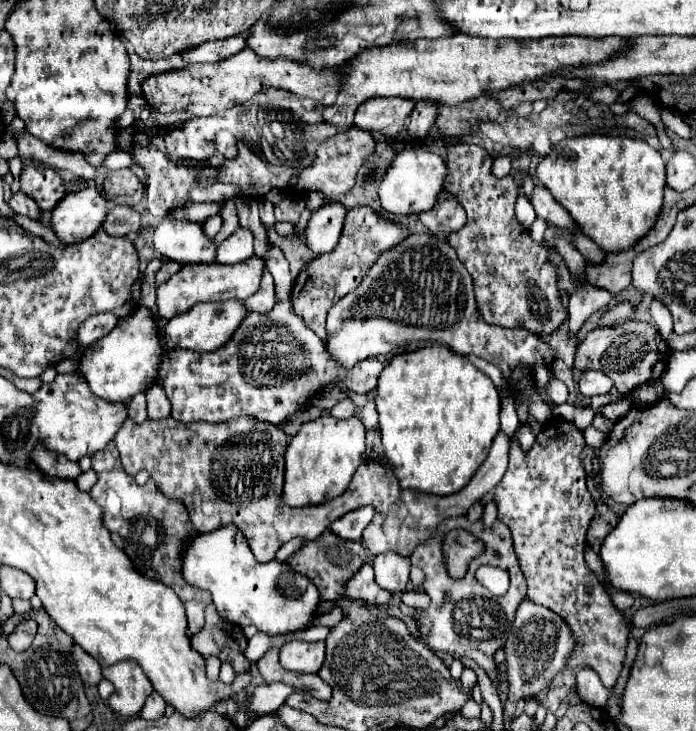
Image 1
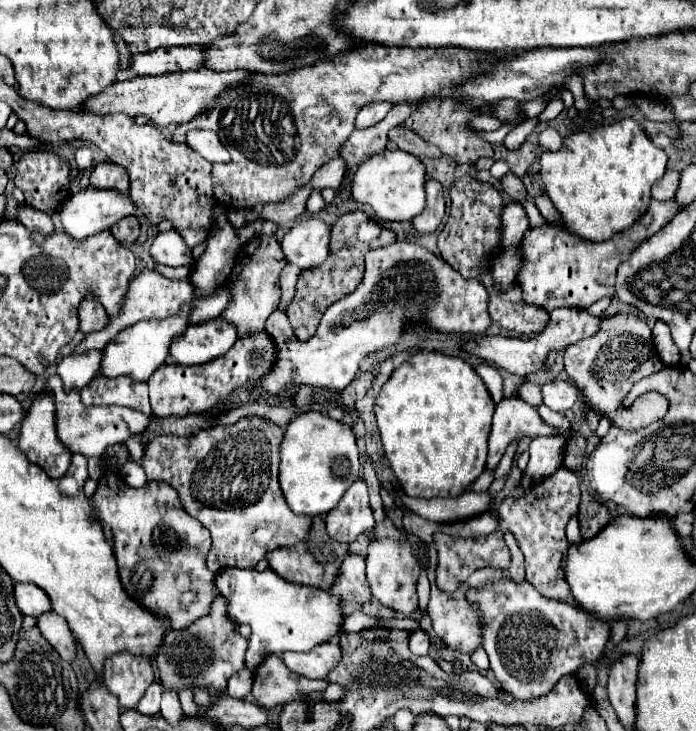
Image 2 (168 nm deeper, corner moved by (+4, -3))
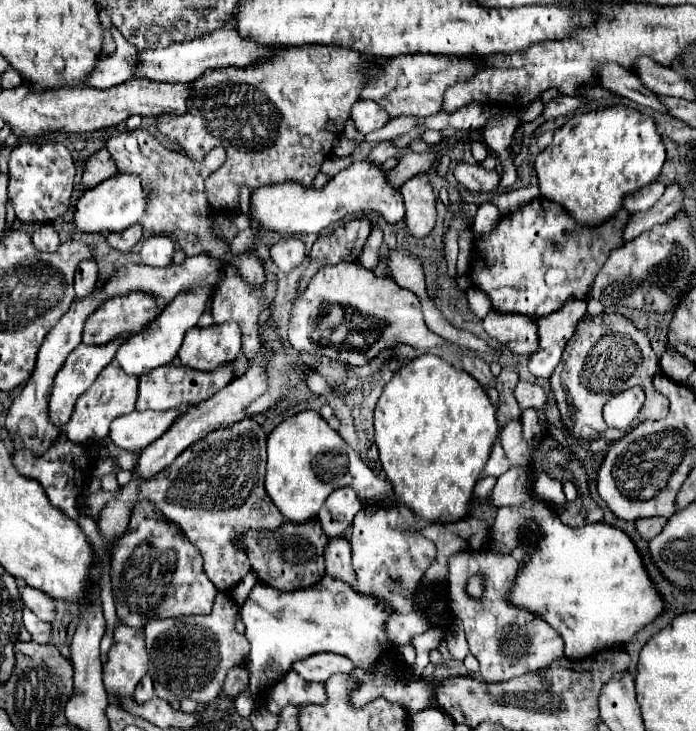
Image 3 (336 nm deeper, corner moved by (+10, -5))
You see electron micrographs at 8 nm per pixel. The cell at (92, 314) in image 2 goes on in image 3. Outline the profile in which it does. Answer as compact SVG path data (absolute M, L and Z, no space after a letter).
M84 259L74 275L74 291L76 297L86 297L94 291L98 281L98 265L94 259Z

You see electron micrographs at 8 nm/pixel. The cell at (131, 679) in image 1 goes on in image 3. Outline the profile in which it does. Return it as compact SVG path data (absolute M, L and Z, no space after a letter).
M118 623L114 643L104 665L104 687L112 695L132 695L148 671L148 653L144 631Z

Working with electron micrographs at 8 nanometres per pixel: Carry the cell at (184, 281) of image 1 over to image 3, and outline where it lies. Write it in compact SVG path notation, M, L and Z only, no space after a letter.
M142 291L108 299L94 315L90 315L90 319L86 319L82 343L106 345L122 333L136 333L144 329L156 313L156 299L142 295Z

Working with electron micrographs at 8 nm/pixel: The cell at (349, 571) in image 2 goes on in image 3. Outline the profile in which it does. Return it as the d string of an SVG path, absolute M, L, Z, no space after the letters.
M344 535L328 539L326 551L324 551L326 573L330 577L342 579L346 583L354 583L354 569L352 569L350 555L352 555L350 553L350 541Z

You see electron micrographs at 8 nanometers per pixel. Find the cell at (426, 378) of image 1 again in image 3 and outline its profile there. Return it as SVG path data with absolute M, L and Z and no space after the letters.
M420 355L416 357L414 361L410 361L408 365L404 365L392 379L390 383L384 387L380 399L378 399L378 407L374 411L374 427L376 427L376 445L378 445L378 451L380 451L380 461L382 461L382 469L386 473L386 479L392 483L392 489L396 493L396 499L404 505L408 505L416 515L420 515L422 519L430 521L430 523L454 523L462 517L468 515L470 511L470 503L472 503L472 493L474 493L474 485L490 457L490 451L492 451L492 445L494 441L498 439L498 423L496 423L496 417L494 417L496 409L494 405L490 403L484 387L470 375L466 375L466 371L462 369L456 369L452 363L448 361L442 361L438 359L436 355Z

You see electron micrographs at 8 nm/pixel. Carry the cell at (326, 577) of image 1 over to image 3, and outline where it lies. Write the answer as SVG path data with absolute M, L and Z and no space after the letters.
M310 519L306 523L284 523L276 531L246 531L238 539L234 539L234 545L244 549L252 571L256 573L258 581L274 587L278 591L296 591L304 587L316 585L324 577L324 547L328 537L324 535L320 521Z

